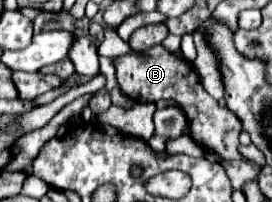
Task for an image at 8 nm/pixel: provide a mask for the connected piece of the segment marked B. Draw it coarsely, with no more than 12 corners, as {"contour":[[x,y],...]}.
{"contour":[[164,46],[114,60],[134,102],[176,100],[192,140],[238,160],[242,124]]}

